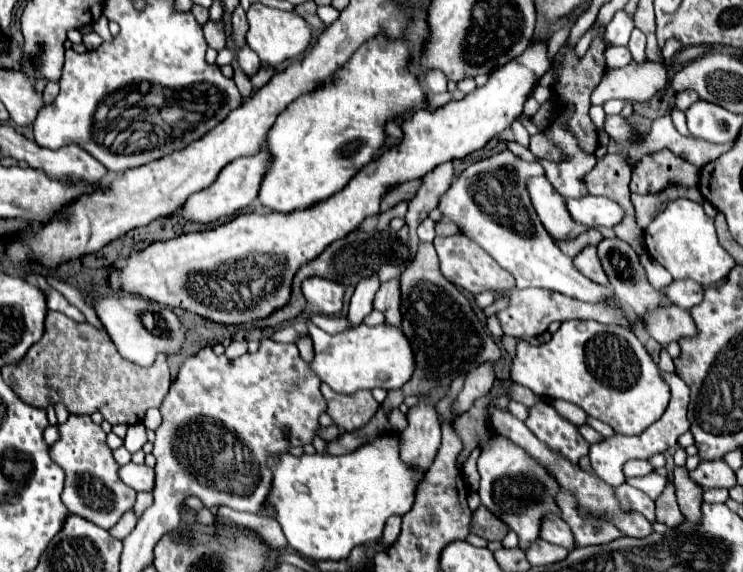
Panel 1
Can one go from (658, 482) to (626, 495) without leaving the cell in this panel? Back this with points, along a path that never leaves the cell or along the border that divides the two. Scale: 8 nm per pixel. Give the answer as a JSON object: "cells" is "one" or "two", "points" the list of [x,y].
{"cells":"two","points":[[625,483],[628,483],[630,486],[633,486],[638,490],[641,490],[642,492],[644,492],[644,494],[647,494],[652,500],[655,501]]}

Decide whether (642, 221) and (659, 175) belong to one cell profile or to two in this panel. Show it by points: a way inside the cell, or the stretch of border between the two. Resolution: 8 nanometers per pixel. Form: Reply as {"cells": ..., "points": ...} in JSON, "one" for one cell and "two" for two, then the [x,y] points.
{"cells":"two","points":[[631,193],[641,195],[658,194],[658,192],[666,190],[666,188],[669,188],[673,184],[675,184],[677,187],[688,188]]}

